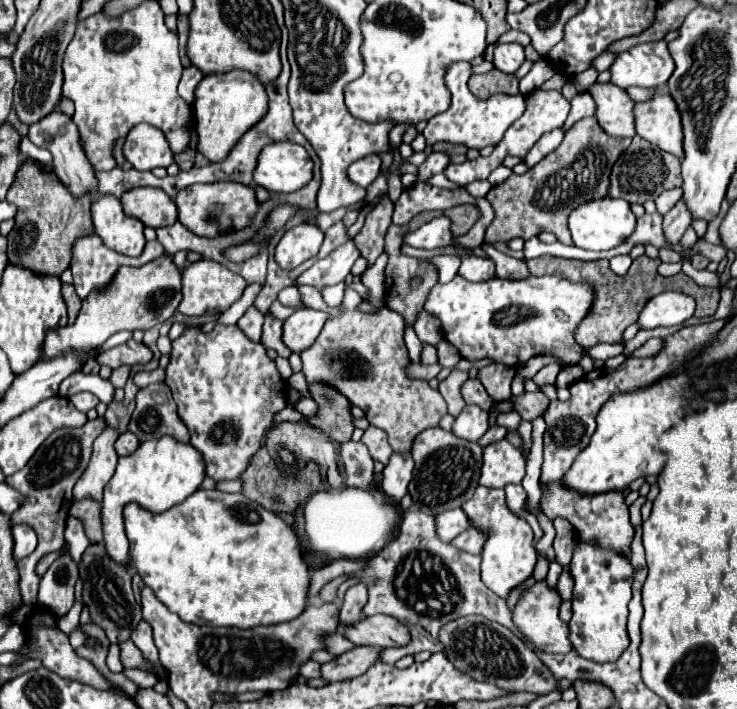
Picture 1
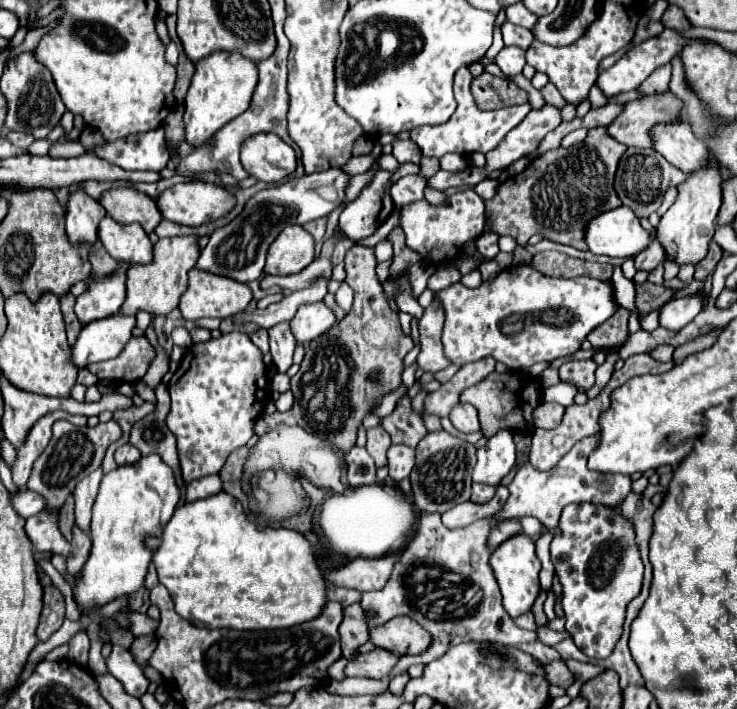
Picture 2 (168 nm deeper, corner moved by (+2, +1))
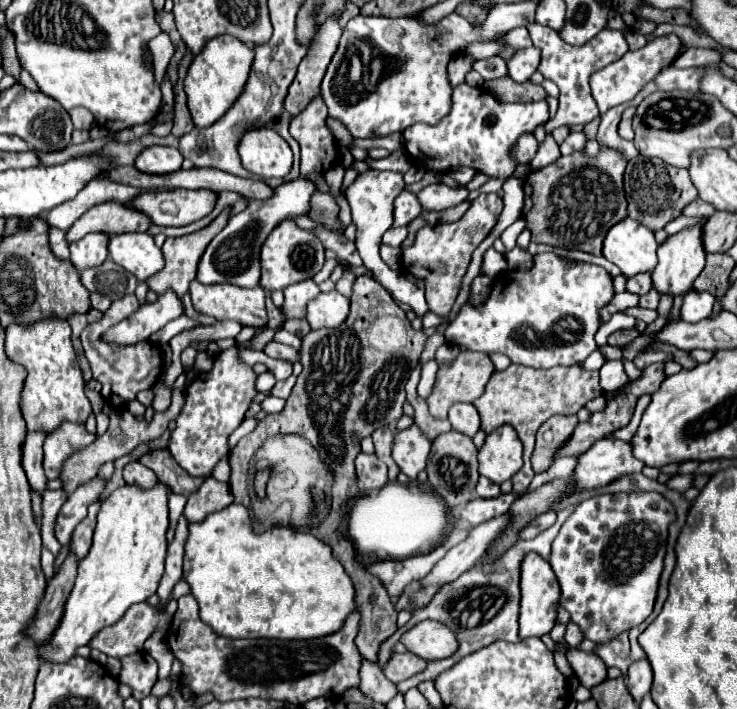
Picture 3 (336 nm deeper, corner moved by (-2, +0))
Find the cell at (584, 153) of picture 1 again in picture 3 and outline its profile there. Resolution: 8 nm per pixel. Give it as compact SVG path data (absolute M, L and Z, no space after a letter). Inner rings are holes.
M600 148L596 158L586 158L582 152L574 152L570 156L560 156L542 170L530 172L524 180L522 216L532 230L532 238L540 244L602 256L602 242L608 228L626 218L622 186L624 168L626 160L620 152Z

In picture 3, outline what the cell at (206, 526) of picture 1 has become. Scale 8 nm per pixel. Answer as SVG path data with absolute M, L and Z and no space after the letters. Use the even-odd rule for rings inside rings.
M230 504L228 508L210 514L204 522L198 524L190 524L190 536L186 542L186 556L184 556L184 580L190 584L194 598L200 604L200 618L202 622L206 622L216 634L224 636L224 638L276 638L276 640L314 640L320 636L330 636L332 632L338 632L344 626L344 620L348 618L348 614L352 614L356 610L354 604L354 584L350 580L350 576L346 574L346 570L342 568L342 564L334 558L332 548L328 544L324 544L322 540L318 540L316 536L308 534L308 532L298 532L292 528L282 528L282 526L274 526L268 532L256 534L252 530L252 518L250 512L240 506L240 504Z

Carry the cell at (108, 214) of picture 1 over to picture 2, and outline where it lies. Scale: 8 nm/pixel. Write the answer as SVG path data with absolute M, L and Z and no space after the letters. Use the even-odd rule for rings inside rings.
M110 215L100 221L100 235L104 249L110 257L128 261L128 263L150 263L152 261L152 243L144 229L138 223L122 225L114 223Z

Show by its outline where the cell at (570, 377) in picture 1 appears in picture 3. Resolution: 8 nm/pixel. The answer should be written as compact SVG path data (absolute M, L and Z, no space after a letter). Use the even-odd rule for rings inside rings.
M510 364L506 370L496 370L492 378L488 380L484 394L476 398L472 404L476 406L480 418L482 418L482 430L490 434L502 424L510 424L522 444L524 444L524 466L512 476L512 492L524 494L534 478L534 470L530 466L530 454L534 450L534 438L536 430L552 416L570 416L576 414L580 408L586 406L588 400L602 396L604 390L598 382L598 372L584 370L582 366L558 366L550 370L534 370L518 364Z

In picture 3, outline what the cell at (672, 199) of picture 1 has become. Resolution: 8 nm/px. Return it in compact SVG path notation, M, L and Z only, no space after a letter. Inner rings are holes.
M694 200L690 206L686 206L684 208L684 216L712 216L712 212L714 212L714 208L712 208L712 204L708 204L708 202L704 202L704 200Z

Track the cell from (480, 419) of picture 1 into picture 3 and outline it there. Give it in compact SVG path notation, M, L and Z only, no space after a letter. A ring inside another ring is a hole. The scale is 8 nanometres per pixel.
M458 402L450 408L448 412L448 420L452 424L452 428L456 432L462 432L466 436L474 436L478 430L480 430L480 418L478 418L478 412L472 404L466 404L466 402Z

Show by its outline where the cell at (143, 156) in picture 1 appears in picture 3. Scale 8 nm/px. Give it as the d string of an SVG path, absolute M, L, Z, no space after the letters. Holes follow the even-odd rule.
M150 146L136 158L136 168L146 174L172 174L182 166L182 154L170 146Z

